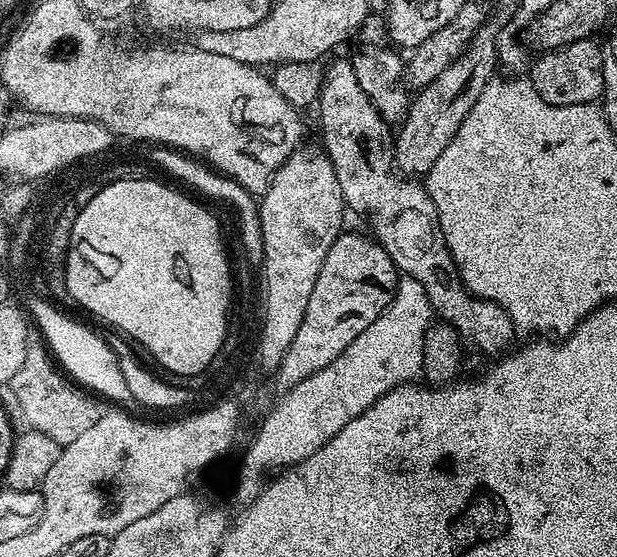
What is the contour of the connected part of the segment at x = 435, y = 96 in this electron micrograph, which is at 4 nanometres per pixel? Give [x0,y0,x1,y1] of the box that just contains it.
[393,24,498,176]

